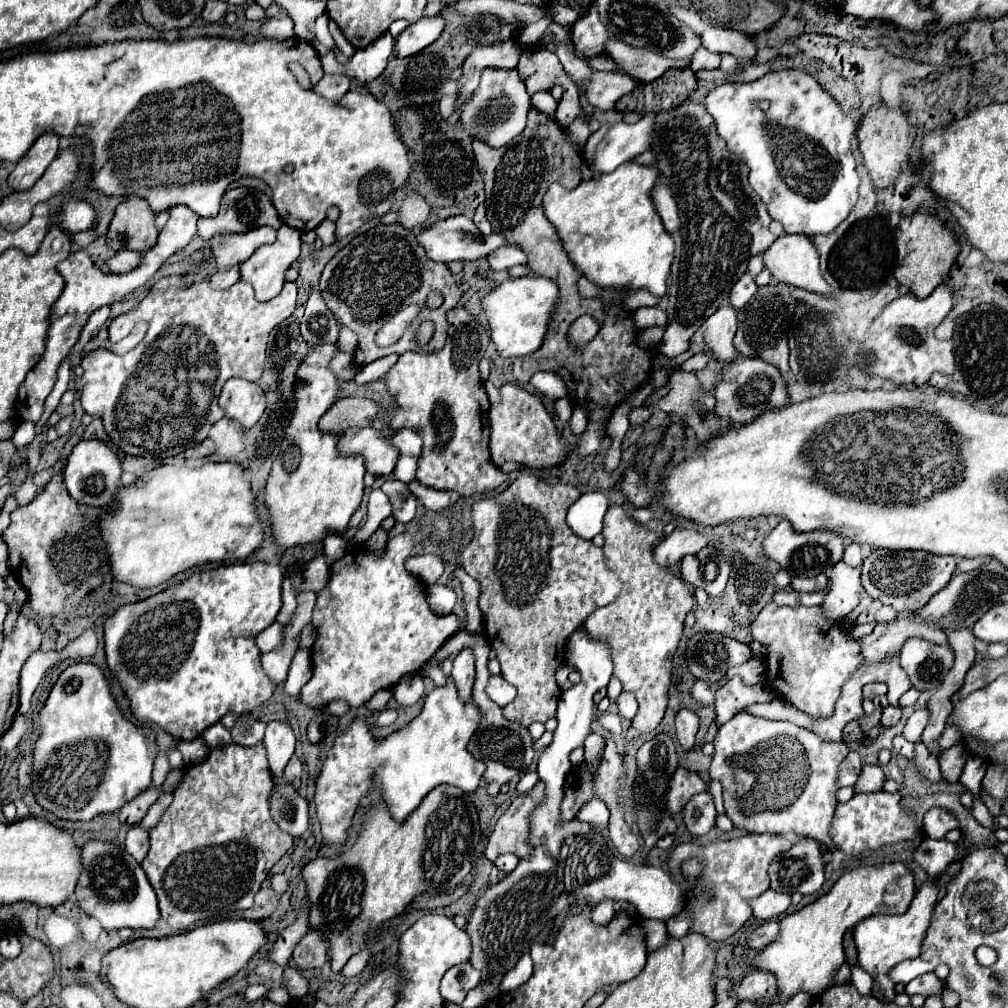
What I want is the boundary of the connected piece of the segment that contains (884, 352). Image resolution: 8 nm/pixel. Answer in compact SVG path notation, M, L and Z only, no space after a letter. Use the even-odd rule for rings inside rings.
M940 284L928 298L920 300L912 294L896 298L890 302L878 320L878 336L870 336L870 348L878 352L878 376L888 378L896 384L922 386L930 380L934 372L952 374L954 372L954 346L952 342L942 342L934 336L934 328L952 310L952 292L946 284Z

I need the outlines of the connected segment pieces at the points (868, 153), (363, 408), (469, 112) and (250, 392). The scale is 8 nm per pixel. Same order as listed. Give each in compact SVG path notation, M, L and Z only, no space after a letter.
M876 104L858 128L858 142L872 182L880 188L890 186L900 170L900 164L908 160L908 152L912 150L910 120L906 112L900 108L888 108L886 104Z
M338 398L318 422L322 432L342 434L346 428L366 428L372 424L380 406L368 398Z
M484 68L480 76L480 86L468 104L462 108L460 122L462 128L470 134L470 138L482 140L494 148L508 144L514 136L518 136L526 128L526 114L530 110L530 96L526 92L526 84L522 74L512 68Z
M234 378L222 388L220 408L226 412L226 418L236 420L242 428L252 428L266 410L266 398L256 382Z

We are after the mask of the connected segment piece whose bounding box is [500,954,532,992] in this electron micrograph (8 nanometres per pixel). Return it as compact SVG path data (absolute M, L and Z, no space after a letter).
M524 954L516 966L504 976L502 980L502 992L510 992L510 990L516 990L518 986L522 986L524 982L528 982L528 978L532 976L532 958L530 954Z

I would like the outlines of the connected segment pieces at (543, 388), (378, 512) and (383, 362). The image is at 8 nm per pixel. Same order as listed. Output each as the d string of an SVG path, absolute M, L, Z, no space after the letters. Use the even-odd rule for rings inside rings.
M536 372L530 378L530 384L550 400L558 400L558 398L566 396L566 384L554 372Z
M380 488L372 490L368 498L366 524L364 524L362 530L358 530L358 534L356 534L356 538L354 538L356 544L366 542L366 540L370 538L370 534L372 534L372 532L382 524L382 520L388 518L390 514L392 514L392 504L390 504L388 496L386 496Z
M390 354L390 356L386 356L386 358L376 360L374 364L368 364L368 366L364 366L364 368L360 368L360 370L358 370L358 376L354 378L354 382L362 386L362 384L370 384L370 382L374 382L374 380L382 380L382 376L396 364L398 358L400 358L398 354Z

